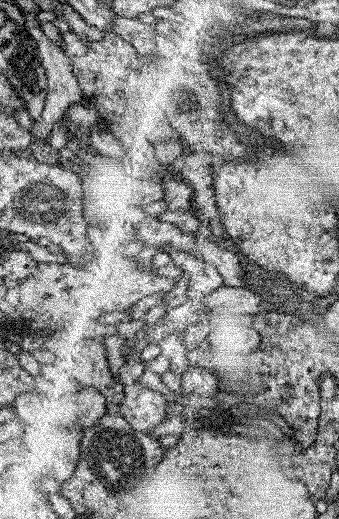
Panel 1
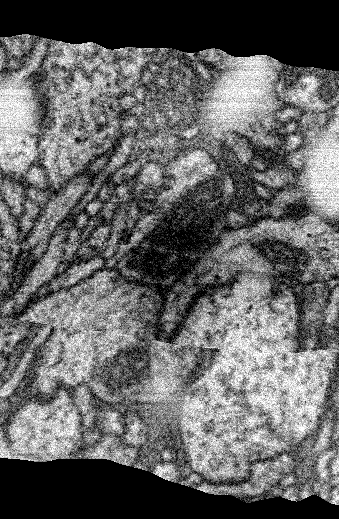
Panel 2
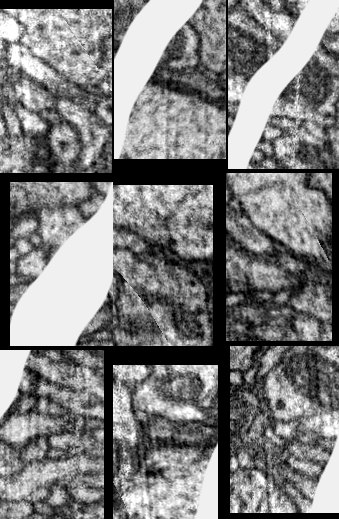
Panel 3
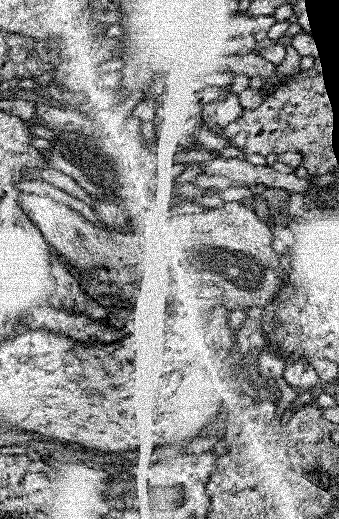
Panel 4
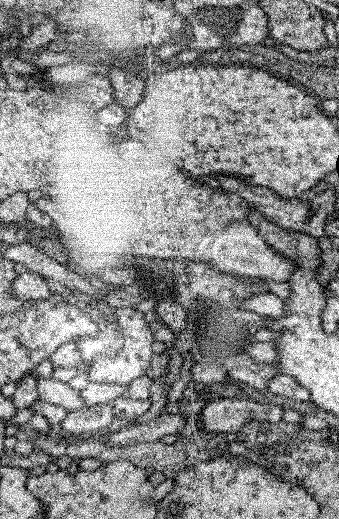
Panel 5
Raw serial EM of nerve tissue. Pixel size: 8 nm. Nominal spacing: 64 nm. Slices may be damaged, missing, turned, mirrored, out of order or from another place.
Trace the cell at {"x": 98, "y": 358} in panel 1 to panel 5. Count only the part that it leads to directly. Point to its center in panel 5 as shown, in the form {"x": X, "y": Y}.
{"x": 111, "y": 342}

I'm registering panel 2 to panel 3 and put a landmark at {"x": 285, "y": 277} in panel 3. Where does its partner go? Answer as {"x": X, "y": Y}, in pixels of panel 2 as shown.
{"x": 11, "y": 333}

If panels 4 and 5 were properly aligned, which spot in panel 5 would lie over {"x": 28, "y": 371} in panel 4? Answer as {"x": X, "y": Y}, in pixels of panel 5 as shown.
{"x": 293, "y": 157}

